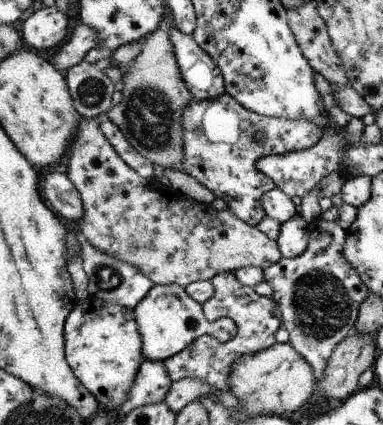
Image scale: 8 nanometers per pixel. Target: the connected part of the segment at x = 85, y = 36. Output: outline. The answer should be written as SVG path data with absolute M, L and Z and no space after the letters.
M77 25L64 44L60 44L54 54L48 55L48 62L56 70L64 72L85 60L85 54L92 48L99 46L97 32L85 25Z

